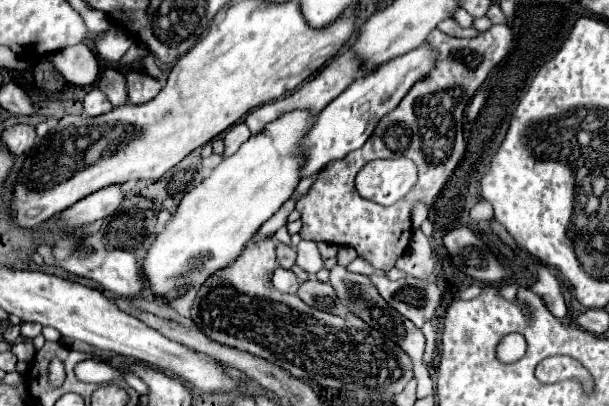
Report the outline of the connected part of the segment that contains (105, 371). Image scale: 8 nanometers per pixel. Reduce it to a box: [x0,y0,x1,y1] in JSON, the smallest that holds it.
[74,360,120,384]

